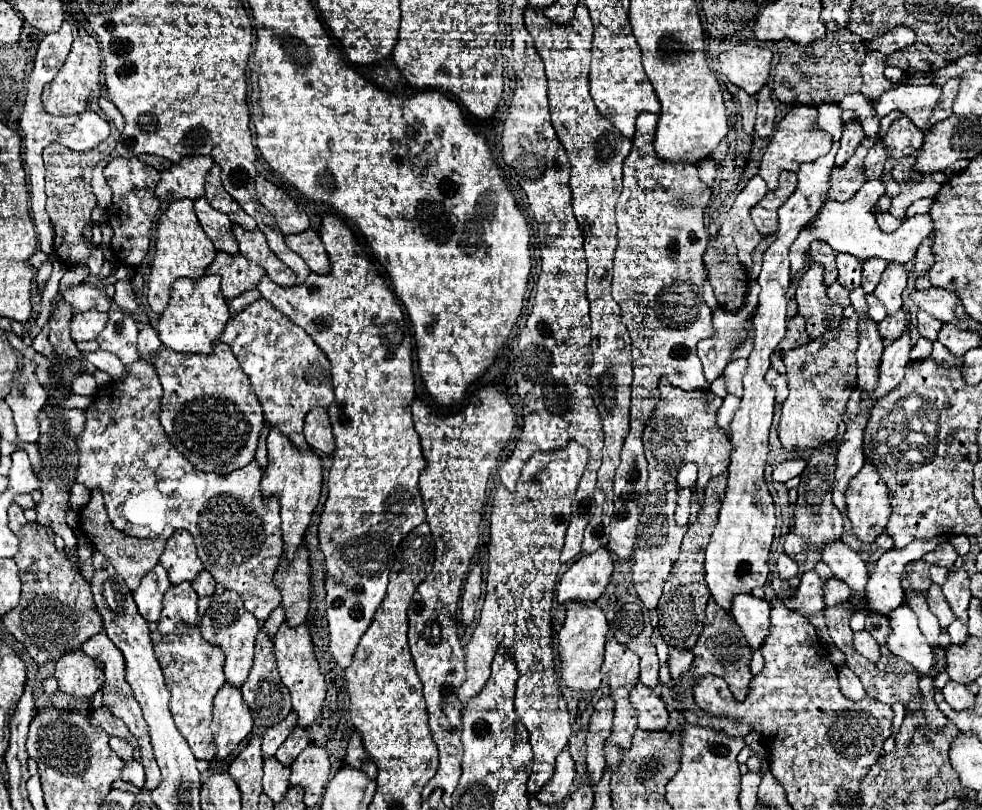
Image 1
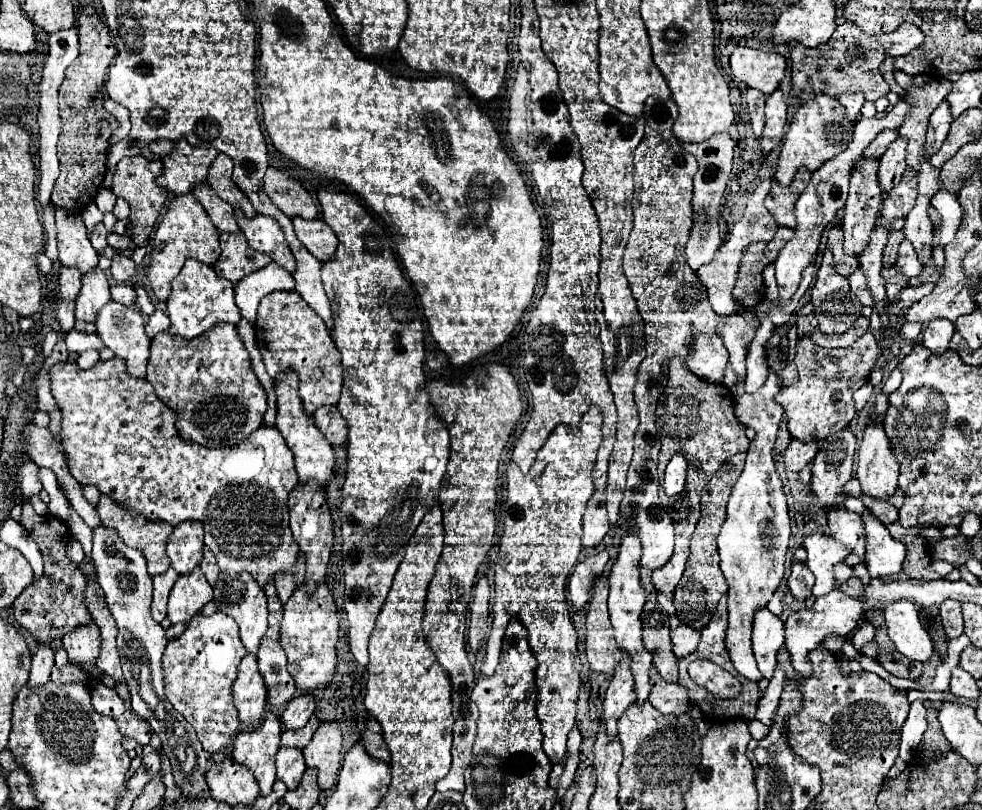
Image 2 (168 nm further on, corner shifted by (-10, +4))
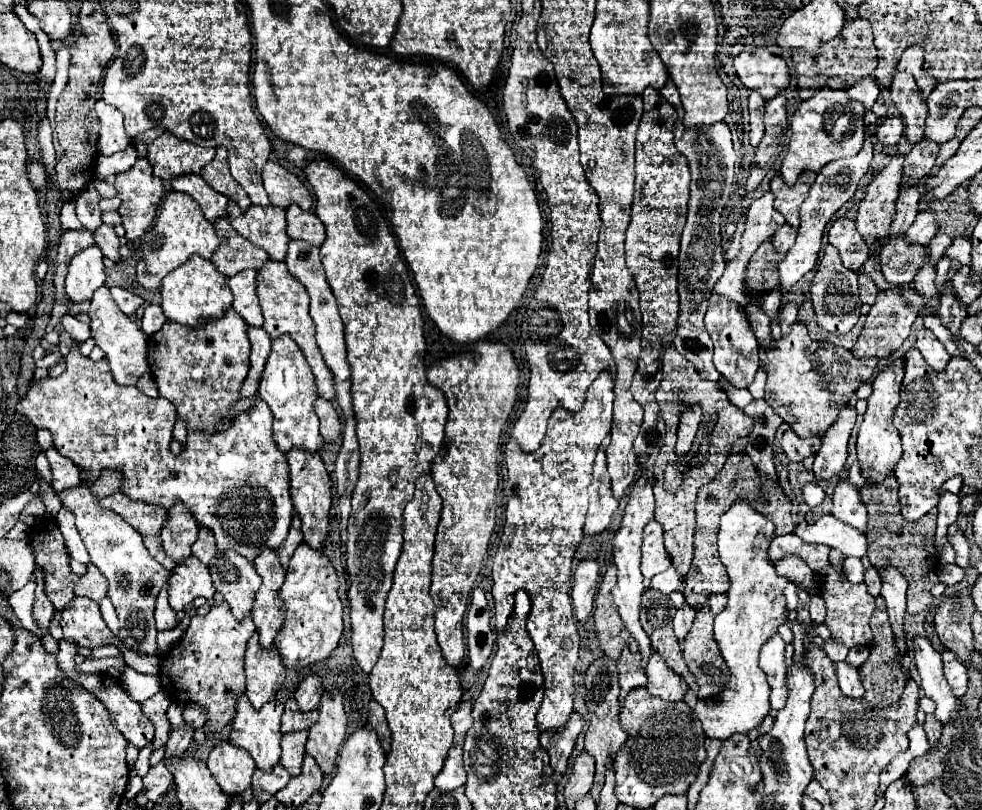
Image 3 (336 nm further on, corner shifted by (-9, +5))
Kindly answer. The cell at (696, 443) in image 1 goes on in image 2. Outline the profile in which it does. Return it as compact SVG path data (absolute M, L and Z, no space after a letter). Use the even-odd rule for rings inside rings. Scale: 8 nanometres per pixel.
M671 358L671 362L669 362L669 382L667 382L663 394L659 396L659 404L657 404L657 428L661 430L661 442L663 442L658 466L661 470L660 478L662 477L659 479L659 496L663 490L661 486L664 476L663 468L665 468L663 464L667 464L673 454L679 452L687 460L695 463L688 464L687 470L685 489L689 502L687 517L674 522L675 541L678 542L675 545L673 556L663 568L659 568L651 574L655 588L659 592L663 592L665 596L673 596L673 590L675 590L677 582L681 580L687 556L690 554L690 540L701 516L699 513L701 492L715 472L733 454L747 452L749 440L745 436L745 426L739 424L733 414L731 392L723 384L711 384L711 382L705 382L705 388L703 388L703 380L697 378L685 364L681 364L679 358ZM719 436L727 436L727 444Z

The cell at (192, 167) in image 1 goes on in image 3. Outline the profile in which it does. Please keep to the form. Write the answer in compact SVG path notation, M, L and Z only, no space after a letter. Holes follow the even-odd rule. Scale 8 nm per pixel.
M162 133L148 145L148 161L156 177L172 181L180 175L200 173L216 155L216 149L186 143L172 133Z

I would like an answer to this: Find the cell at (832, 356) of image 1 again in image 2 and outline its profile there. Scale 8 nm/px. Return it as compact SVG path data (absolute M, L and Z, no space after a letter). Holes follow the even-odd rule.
M865 332L851 348L821 348L813 344L811 338L801 338L795 354L799 378L791 386L783 386L775 396L787 416L787 428L791 436L807 444L847 428L855 416L853 392L869 380L879 356L881 348L871 332Z

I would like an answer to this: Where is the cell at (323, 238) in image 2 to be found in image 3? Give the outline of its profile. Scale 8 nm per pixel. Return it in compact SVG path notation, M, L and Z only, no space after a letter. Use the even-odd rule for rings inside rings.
M292 205L286 209L286 219L288 219L288 235L290 239L302 239L308 241L314 247L320 247L326 237L324 223L314 215L298 209L298 205Z

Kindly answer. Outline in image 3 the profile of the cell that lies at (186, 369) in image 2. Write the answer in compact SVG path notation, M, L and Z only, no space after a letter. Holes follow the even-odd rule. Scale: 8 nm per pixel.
M230 309L226 317L198 329L186 329L184 325L168 321L158 333L150 335L150 373L158 385L160 397L176 407L178 419L186 423L188 431L212 435L232 427L234 417L228 417L228 413L232 405L242 399L240 391L250 369L250 341L246 329L246 321Z

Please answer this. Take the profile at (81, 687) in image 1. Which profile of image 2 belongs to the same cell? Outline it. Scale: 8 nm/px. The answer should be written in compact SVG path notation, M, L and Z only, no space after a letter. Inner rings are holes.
M89 622L83 626L75 626L75 630L71 630L71 634L63 636L63 648L69 654L69 662L71 664L95 664L97 656L99 656L99 648L101 648L101 636L99 636L99 628Z

